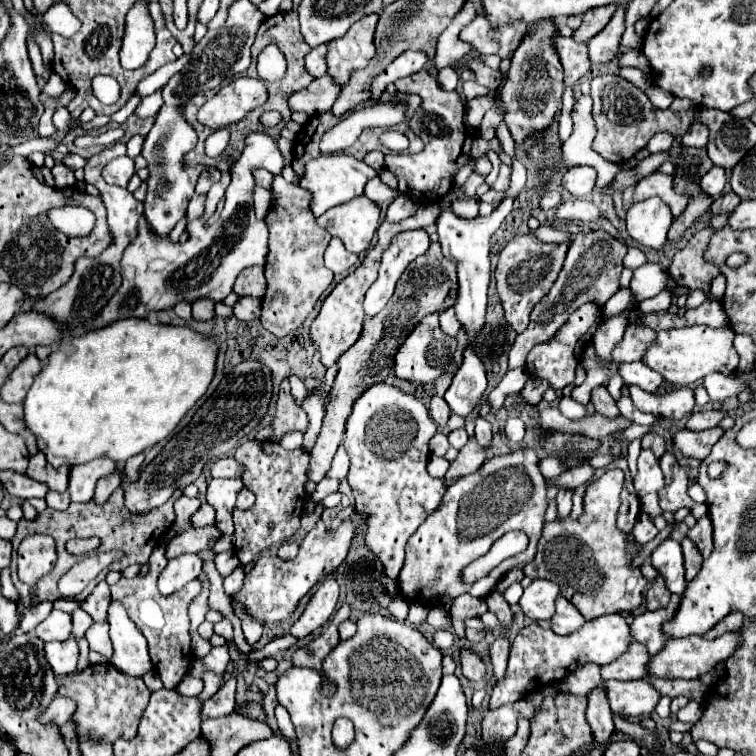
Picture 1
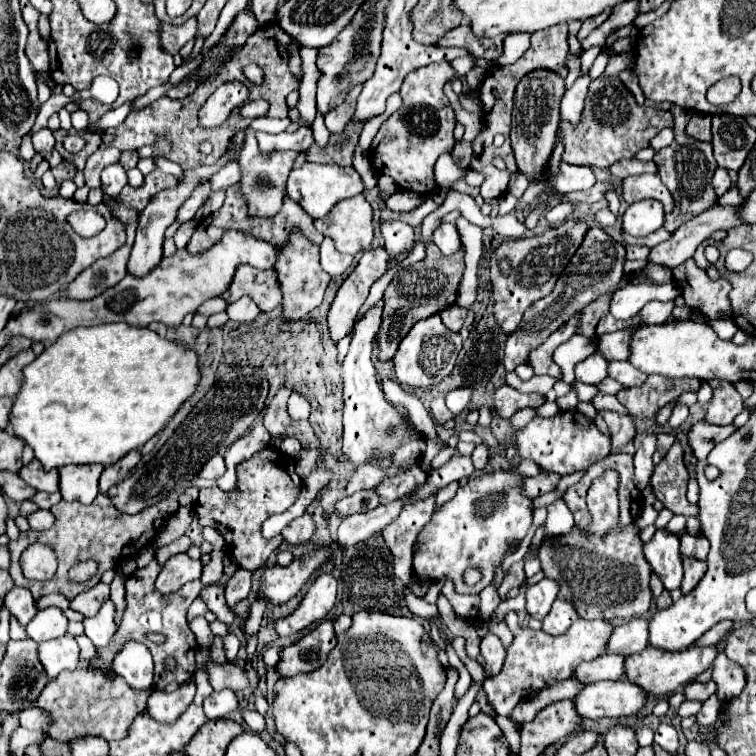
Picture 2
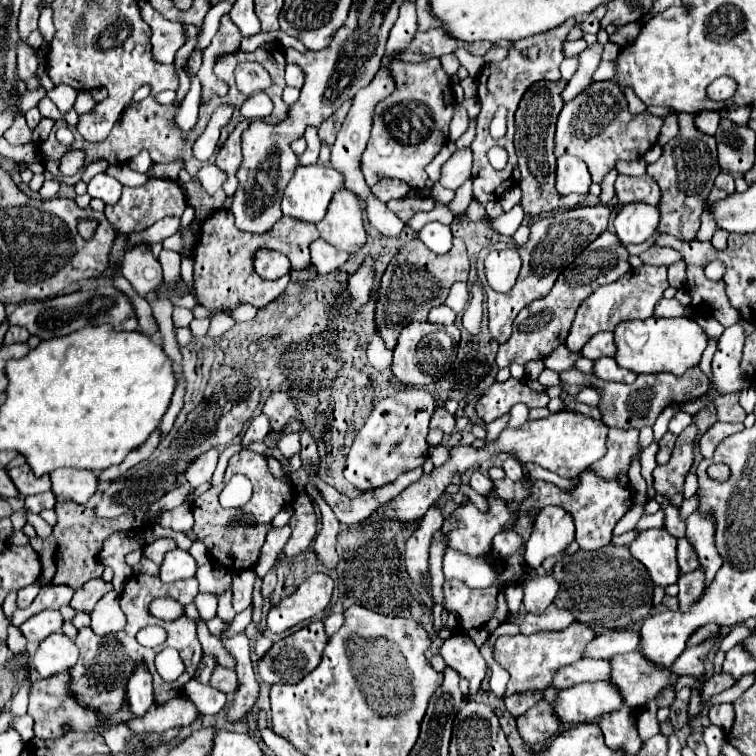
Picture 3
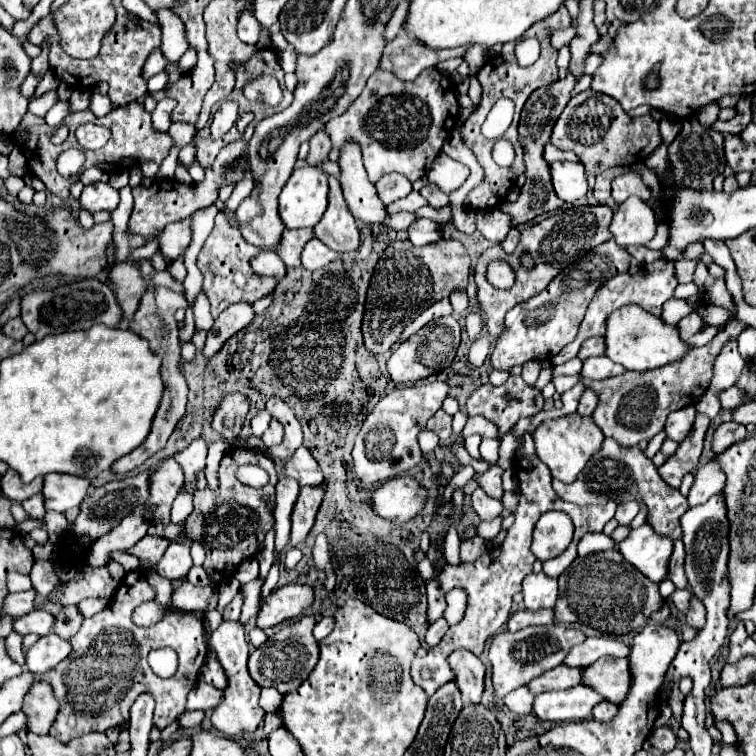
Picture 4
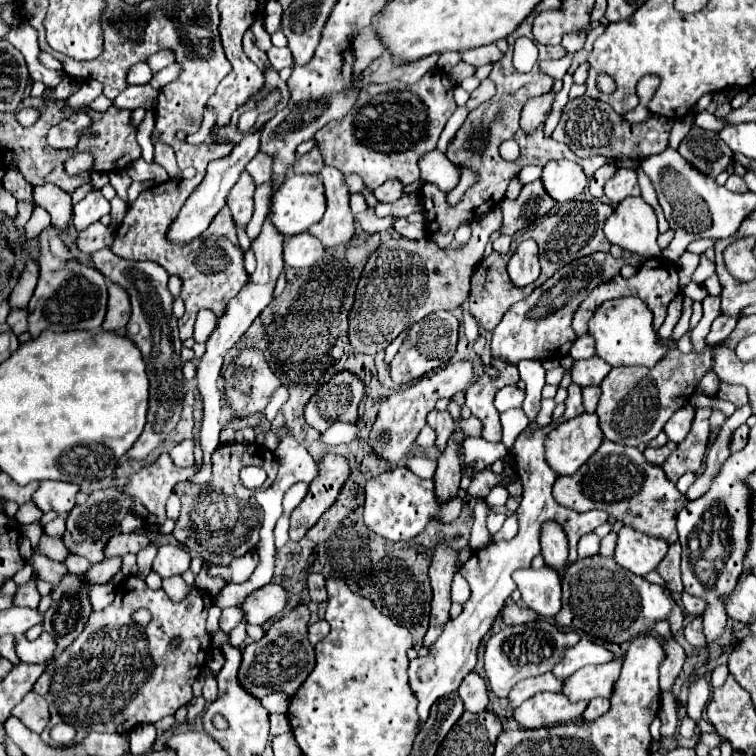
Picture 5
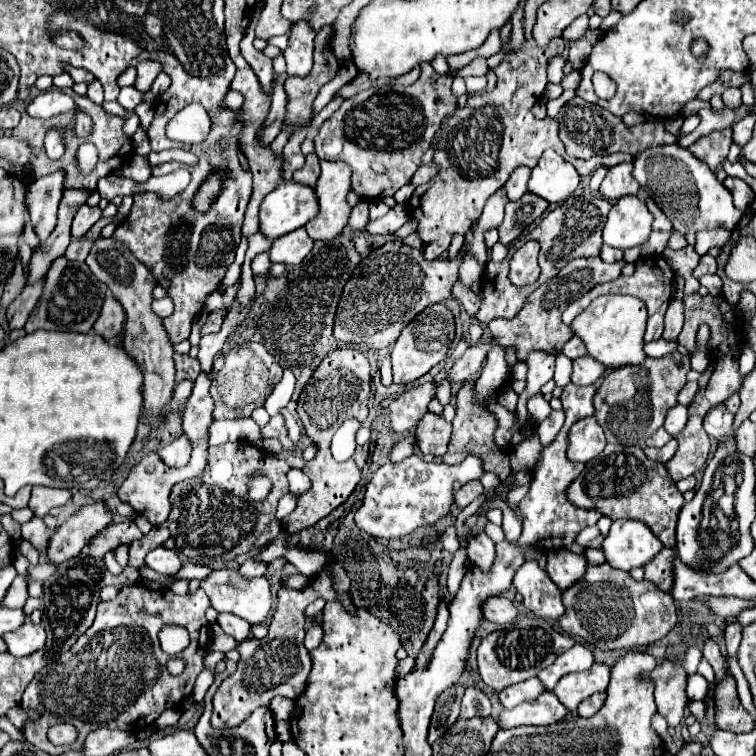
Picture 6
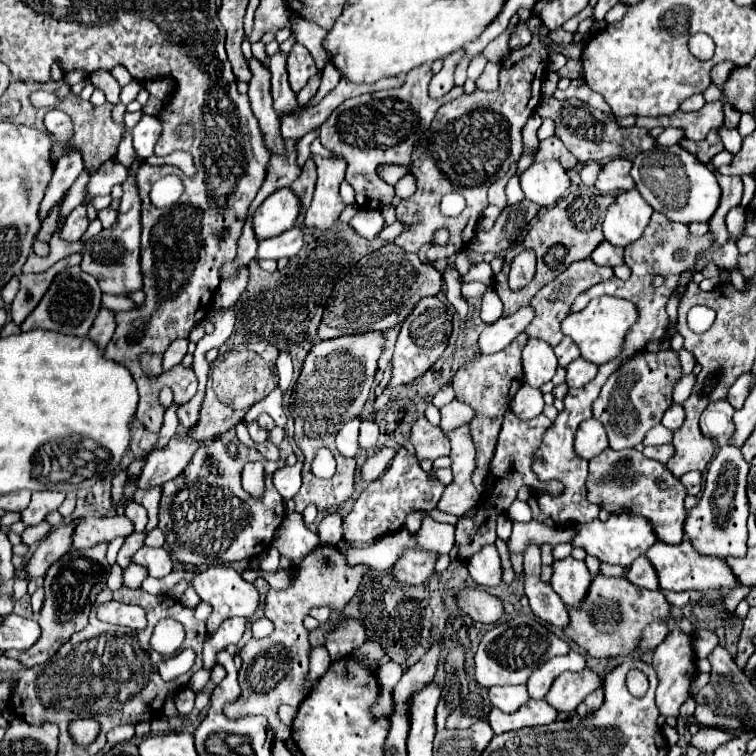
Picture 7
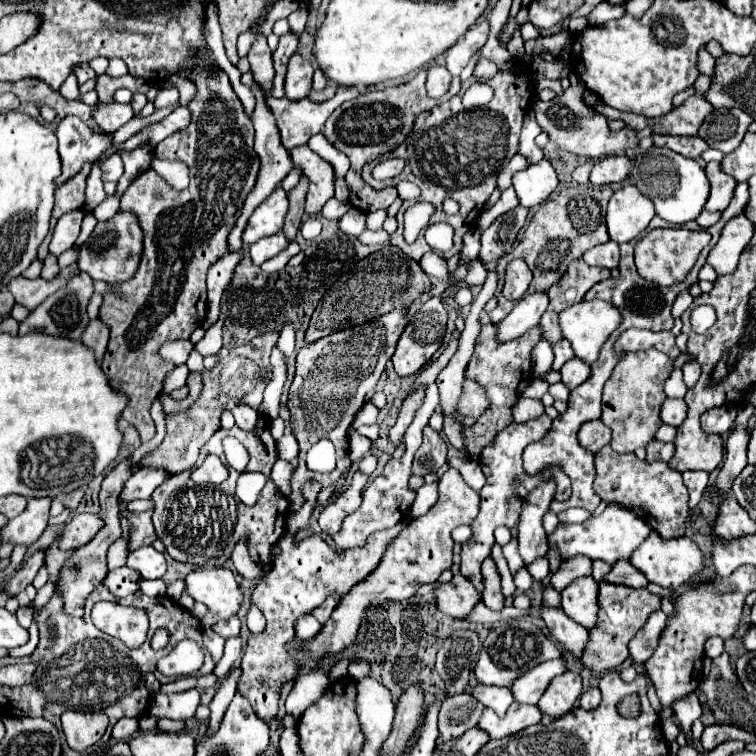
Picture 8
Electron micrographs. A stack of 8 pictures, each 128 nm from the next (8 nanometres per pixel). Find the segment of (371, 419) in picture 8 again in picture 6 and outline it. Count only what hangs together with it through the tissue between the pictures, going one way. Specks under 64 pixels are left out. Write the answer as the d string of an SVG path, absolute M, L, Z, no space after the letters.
M434 304L428 306L424 312L412 320L402 334L398 336L394 348L392 348L392 368L394 368L394 384L410 384L424 376L432 366L444 360L448 354L448 348L454 340L454 316L448 306Z

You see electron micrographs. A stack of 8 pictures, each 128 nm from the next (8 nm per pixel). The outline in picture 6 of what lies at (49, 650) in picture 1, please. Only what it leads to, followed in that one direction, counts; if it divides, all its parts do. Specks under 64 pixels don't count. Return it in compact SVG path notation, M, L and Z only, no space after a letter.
M26 620L16 632L8 632L8 636L2 636L2 638L4 638L10 654L28 656L28 654L32 654L44 646L46 632L40 624Z

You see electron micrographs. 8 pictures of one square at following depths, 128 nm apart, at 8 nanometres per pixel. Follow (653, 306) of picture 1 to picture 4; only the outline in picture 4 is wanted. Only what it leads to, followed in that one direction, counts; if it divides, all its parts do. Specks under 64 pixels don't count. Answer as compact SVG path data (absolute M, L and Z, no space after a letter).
M672 298L672 300L668 300L666 304L664 304L664 312L662 312L662 320L664 320L664 324L678 324L680 322L680 318L684 318L686 314L690 314L694 308L686 302L686 300L676 300L676 298Z

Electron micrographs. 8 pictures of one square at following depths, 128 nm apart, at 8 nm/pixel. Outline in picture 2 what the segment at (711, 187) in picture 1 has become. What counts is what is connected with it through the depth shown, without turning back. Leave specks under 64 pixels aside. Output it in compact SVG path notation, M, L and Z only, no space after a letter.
M716 168L714 178L712 178L712 186L714 186L718 196L722 196L730 188L730 176L728 176L728 172L724 168Z

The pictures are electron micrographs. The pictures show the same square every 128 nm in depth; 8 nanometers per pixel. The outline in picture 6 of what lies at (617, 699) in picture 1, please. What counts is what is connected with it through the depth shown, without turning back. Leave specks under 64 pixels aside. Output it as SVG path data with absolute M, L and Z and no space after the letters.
M552 692L540 694L536 700L524 702L512 710L502 710L498 714L496 724L500 728L516 728L516 726L548 726L560 722L568 714L568 708L560 704L560 700Z

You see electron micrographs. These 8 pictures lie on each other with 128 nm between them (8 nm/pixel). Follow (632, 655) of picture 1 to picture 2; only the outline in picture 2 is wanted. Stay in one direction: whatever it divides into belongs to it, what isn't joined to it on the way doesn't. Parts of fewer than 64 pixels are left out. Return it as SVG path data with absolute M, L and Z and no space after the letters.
M604 654L588 664L580 664L572 674L582 684L592 684L598 680L620 680L624 676L624 656L618 654Z

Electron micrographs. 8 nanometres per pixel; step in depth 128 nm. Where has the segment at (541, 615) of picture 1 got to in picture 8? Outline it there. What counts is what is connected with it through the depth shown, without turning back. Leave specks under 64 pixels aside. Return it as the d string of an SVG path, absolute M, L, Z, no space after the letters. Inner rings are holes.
M546 480L522 498L522 512L518 524L518 548L520 548L520 556L524 558L524 564L530 564L534 558L546 556L548 552L542 518L550 510L554 494L556 494L556 482ZM542 608L542 618L552 634L552 638L568 650L576 660L582 658L586 642L588 642L588 630L580 624L572 622L562 608Z

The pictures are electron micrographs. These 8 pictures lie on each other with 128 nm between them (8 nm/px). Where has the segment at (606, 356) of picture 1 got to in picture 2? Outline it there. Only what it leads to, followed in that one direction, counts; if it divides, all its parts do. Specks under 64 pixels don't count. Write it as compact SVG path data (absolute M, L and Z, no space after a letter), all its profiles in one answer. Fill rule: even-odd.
M595 352L585 360L582 360L582 362L576 364L575 378L585 384L600 383L604 378L608 377L608 364L608 360L599 352ZM596 374L600 374L600 378L596 378Z

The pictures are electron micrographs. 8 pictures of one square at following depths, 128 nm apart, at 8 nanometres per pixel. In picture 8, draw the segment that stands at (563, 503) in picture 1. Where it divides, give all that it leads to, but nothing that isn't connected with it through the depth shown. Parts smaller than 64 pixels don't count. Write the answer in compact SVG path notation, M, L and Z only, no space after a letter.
M592 576L574 580L566 590L562 590L564 612L584 626L586 630L598 624L598 582Z

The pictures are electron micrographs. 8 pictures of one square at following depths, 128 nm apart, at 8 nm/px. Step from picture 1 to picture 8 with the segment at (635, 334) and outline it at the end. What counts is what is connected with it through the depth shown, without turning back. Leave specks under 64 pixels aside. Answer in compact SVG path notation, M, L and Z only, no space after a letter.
M560 338L552 348L554 348L554 362L552 362L552 370L560 370L560 366L562 366L566 360L574 358L574 352L572 352L572 348L570 348L570 344L568 344L568 340L566 340L566 338Z

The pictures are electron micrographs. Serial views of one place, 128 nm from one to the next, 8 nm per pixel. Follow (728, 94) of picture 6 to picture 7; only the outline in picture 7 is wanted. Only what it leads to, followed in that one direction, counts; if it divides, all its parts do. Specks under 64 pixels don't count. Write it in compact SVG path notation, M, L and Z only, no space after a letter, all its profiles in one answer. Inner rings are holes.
M723 100L724 109L724 126L727 128L732 128L732 126L737 126L740 120L740 112L736 112L726 100ZM712 130L704 140L700 140L700 142L692 142L692 140L688 140L688 138L682 138L682 140L678 140L678 144L684 148L684 150L688 150L688 152L692 152L698 160L702 160L704 164L708 164L710 162L710 158L714 156L714 154L718 154L718 152L722 152L722 142L720 142L720 136Z

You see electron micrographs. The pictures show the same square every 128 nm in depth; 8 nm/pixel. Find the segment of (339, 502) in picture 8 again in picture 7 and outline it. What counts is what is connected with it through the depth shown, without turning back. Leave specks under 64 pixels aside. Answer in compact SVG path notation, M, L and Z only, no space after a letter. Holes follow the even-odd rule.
M383 448L374 456L368 458L360 468L362 479L367 482L378 479L395 455L396 451L392 448ZM330 512L322 518L322 522L318 524L318 538L321 544L327 546L336 546L342 539L342 514L340 512Z

